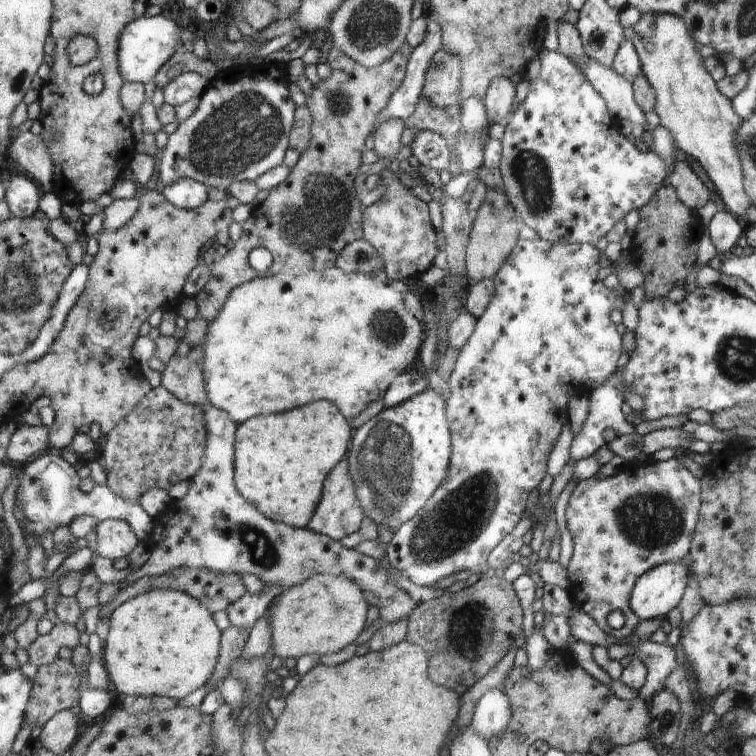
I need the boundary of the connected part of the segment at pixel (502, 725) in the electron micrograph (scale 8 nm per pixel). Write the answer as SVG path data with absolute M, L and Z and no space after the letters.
M488 689L476 703L471 725L490 742L507 729L511 716L511 702L504 690Z

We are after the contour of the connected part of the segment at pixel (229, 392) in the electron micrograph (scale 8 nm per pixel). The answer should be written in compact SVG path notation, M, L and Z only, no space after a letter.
M338 267L323 271L291 272L284 270L272 276L254 277L252 281L237 286L229 294L220 314L214 317L214 320L211 320L211 323L207 326L205 345L203 346L203 362L205 391L208 400L215 407L226 411L238 425L242 424L244 420L252 418L252 416L258 416L258 414L280 414L280 412L288 412L292 408L300 408L308 402L326 400L326 398L330 402L334 402L336 406L342 406L342 414L346 414L346 418L352 418L352 416L360 414L370 402L383 400L392 382L402 374L402 370L406 370L416 360L416 356L418 356L416 352L422 344L422 326L403 305L403 293L396 291L377 276L374 275L374 278L372 276L350 273L340 270Z

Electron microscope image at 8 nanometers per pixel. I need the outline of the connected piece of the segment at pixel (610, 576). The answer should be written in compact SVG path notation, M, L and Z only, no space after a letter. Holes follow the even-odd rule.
M676 456L642 465L626 462L614 476L578 483L565 511L574 542L567 567L570 582L566 591L571 602L617 641L632 636L639 618L629 605L630 586L652 567L688 554L701 504L700 482ZM613 610L620 610L626 618L620 629L611 628L606 621Z

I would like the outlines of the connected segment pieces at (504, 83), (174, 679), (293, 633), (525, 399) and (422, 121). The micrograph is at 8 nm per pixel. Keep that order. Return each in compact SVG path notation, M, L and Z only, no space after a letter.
M497 78L492 82L481 100L487 112L489 124L505 123L515 108L514 96L516 96L515 84L509 78Z
M150 589L117 606L108 618L109 634L103 645L103 664L110 684L120 694L130 696L170 697L179 701L206 685L216 669L220 630L214 618L197 598L174 589Z
M313 574L303 583L281 591L268 607L271 646L278 662L303 655L334 654L354 642L366 626L368 602L361 587L346 575Z
M522 239L516 244L513 252L502 264L500 272L493 278L495 291L486 307L486 310L477 318L474 332L461 348L454 364L454 370L446 378L450 387L450 397L446 401L446 418L450 424L452 432L452 458L448 467L446 480L440 488L426 501L424 508L420 509L412 518L403 522L394 532L392 540L386 544L385 559L389 566L396 571L398 576L408 579L415 585L421 587L432 587L446 576L462 570L471 570L480 574L487 571L486 559L492 549L507 535L516 528L520 519L526 512L526 500L530 492L542 482L544 478L544 460L550 454L552 442L558 438L562 424L568 424L568 388L578 388L576 384L588 384L588 386L600 386L604 381L608 381L616 373L618 356L622 352L622 338L616 330L616 326L610 322L610 312L612 308L619 308L626 298L624 290L615 293L611 291L603 282L596 278L600 266L600 252L594 248L593 244L585 243L551 243L542 239Z
M420 97L414 112L403 120L405 128L440 134L451 152L455 149L461 128L460 106L438 106L426 97Z

